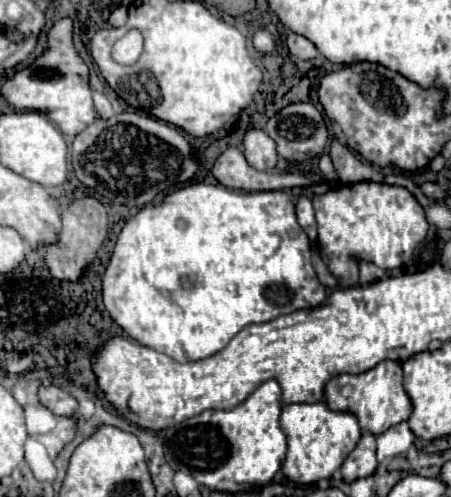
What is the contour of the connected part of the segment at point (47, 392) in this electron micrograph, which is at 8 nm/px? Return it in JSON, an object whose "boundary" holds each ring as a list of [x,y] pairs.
{"boundary":[[[41,384],[39,386],[39,400],[41,404],[45,404],[49,410],[53,410],[57,416],[71,416],[75,418],[75,408],[77,408],[77,400],[73,400],[73,396],[55,386],[55,384]]]}

